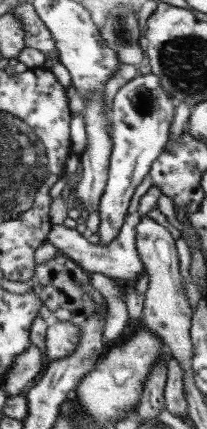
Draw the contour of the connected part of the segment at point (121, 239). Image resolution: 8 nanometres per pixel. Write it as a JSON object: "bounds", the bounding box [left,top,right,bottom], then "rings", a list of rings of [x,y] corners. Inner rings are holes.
{"bounds":[49,184,162,282],"rings":[[[153,184],[141,197],[138,210],[125,218],[126,222],[122,227],[120,235],[118,235],[110,245],[92,244],[92,242],[88,242],[87,234],[82,234],[76,229],[68,228],[64,224],[53,224],[49,241],[52,242],[56,248],[59,248],[62,254],[74,259],[90,273],[100,272],[107,277],[120,280],[120,282],[136,282],[146,273],[146,266],[137,247],[137,226],[140,224],[144,215],[148,214],[150,210],[158,208],[158,198],[160,198],[160,196],[162,196],[162,189],[160,189],[160,186]]]}

